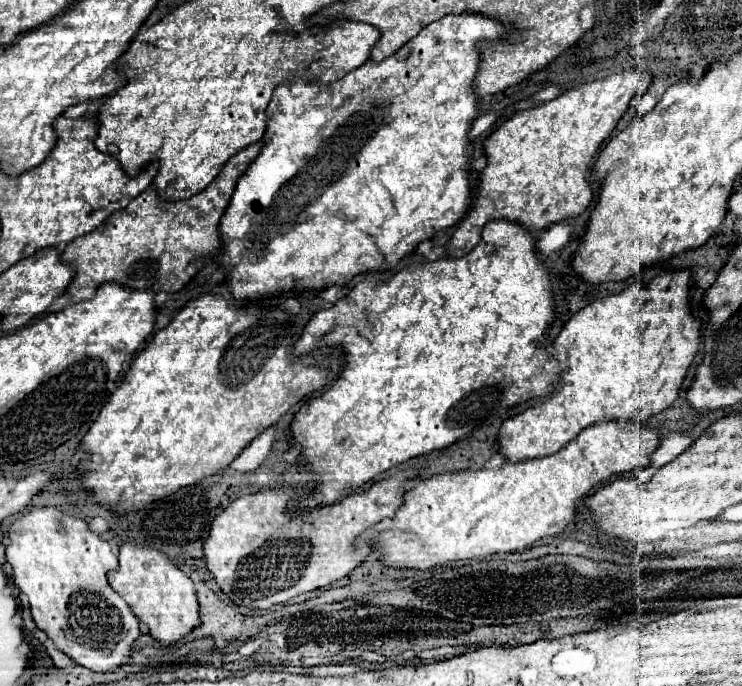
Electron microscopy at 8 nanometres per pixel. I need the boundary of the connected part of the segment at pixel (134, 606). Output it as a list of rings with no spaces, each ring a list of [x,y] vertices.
[[[124,542],[120,546],[118,558],[120,566],[118,570],[108,572],[108,582],[128,602],[136,618],[148,626],[154,640],[162,644],[174,644],[200,624],[194,582],[188,574],[178,570],[178,566],[174,566],[162,550],[146,544],[140,546],[134,542]]]

